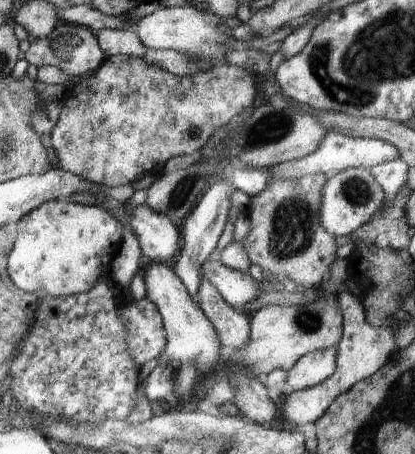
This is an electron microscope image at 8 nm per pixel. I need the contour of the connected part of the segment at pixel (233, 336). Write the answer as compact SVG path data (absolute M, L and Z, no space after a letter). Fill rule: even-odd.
M201 271L198 304L215 328L224 348L243 349L243 345L247 345L251 329L249 316L243 312L235 311L219 295L215 285L209 279L205 279L203 271Z

